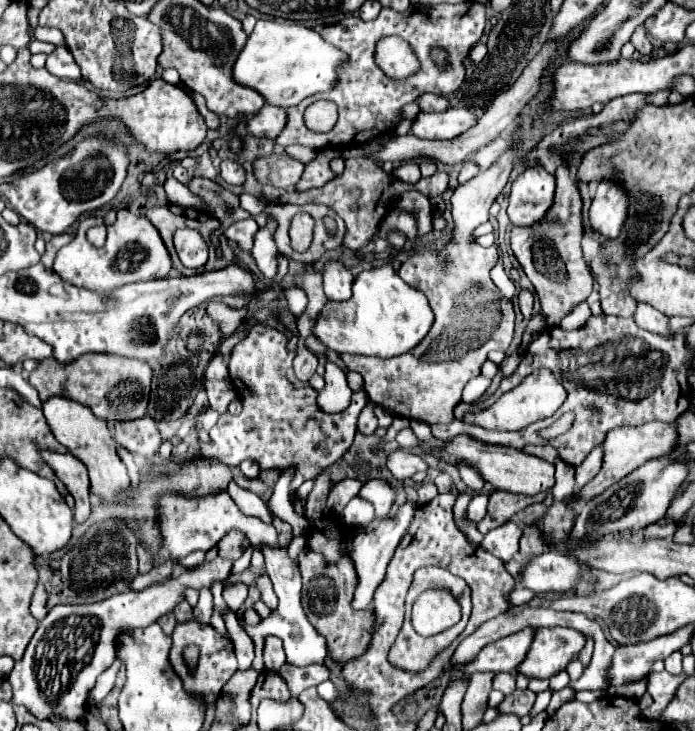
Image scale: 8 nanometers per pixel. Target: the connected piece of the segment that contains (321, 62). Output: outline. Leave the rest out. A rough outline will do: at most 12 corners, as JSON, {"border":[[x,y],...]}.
{"border":[[260,19],[234,80],[290,108],[334,88],[346,52]]}

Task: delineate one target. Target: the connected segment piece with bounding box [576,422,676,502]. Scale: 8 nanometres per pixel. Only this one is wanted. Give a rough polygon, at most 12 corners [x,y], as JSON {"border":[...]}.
{"border":[[668,422],[610,430],[602,468],[576,492],[580,502],[662,456],[676,440]]}

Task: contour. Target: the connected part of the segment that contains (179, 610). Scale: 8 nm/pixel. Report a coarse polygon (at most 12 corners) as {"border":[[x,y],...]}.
{"border":[[188,602],[174,608],[176,622],[194,620]]}

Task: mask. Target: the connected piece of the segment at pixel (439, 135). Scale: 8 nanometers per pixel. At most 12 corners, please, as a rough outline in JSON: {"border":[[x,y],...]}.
{"border":[[466,108],[418,112],[412,134],[450,140],[476,124]]}

